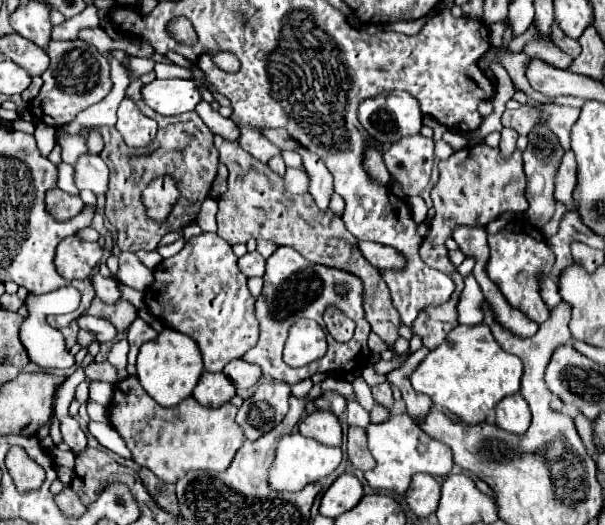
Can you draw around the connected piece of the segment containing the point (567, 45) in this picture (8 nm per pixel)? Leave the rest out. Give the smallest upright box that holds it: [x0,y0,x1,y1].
[551,22,581,58]

